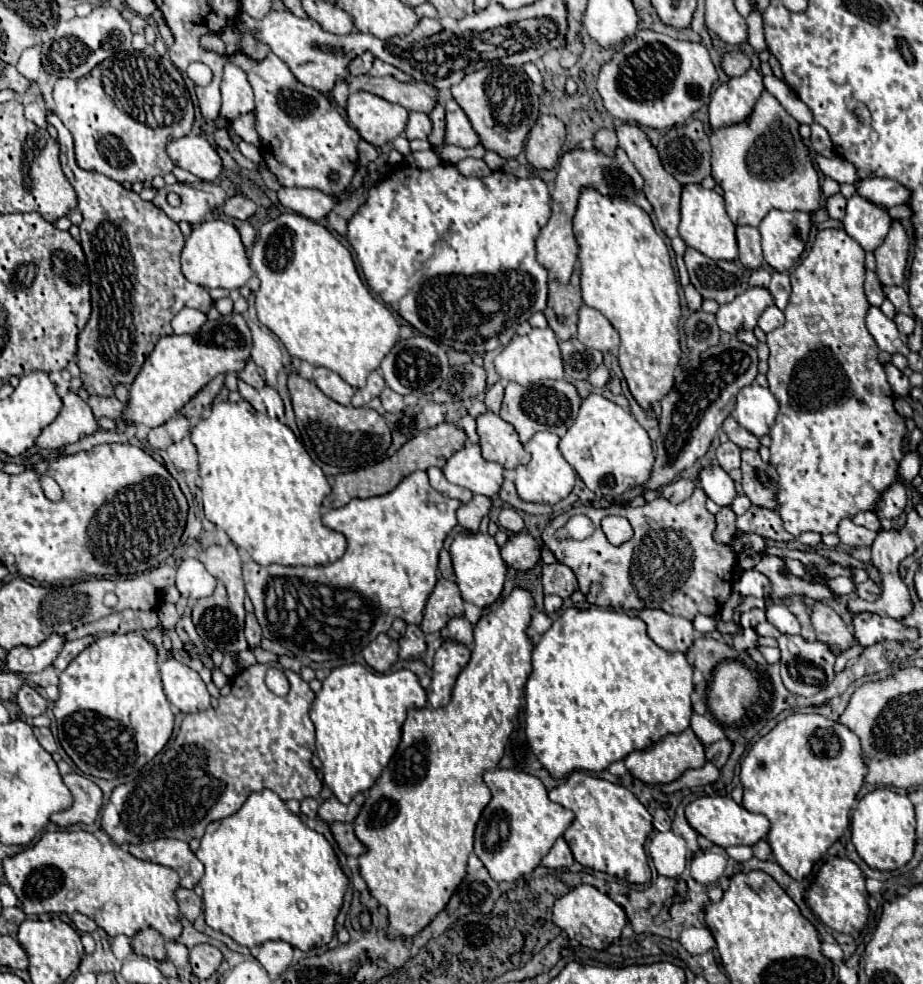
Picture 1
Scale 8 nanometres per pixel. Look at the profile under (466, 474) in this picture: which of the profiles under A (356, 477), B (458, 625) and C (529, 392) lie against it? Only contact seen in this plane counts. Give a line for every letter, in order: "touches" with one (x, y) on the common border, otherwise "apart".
A: touches (454, 452)
B: apart
C: apart

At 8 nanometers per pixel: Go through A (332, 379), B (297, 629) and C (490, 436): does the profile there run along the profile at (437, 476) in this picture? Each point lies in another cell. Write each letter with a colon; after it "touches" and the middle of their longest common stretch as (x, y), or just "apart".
A: apart
B: touches (441, 492)
C: apart

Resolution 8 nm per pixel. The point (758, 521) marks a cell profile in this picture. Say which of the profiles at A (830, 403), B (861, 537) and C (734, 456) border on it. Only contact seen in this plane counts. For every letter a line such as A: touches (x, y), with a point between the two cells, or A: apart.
A: touches (783, 524)
B: apart
C: apart

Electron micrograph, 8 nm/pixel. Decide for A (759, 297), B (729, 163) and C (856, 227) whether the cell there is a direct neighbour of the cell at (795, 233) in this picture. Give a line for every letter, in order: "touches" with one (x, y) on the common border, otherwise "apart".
A: apart
B: touches (782, 210)
C: apart

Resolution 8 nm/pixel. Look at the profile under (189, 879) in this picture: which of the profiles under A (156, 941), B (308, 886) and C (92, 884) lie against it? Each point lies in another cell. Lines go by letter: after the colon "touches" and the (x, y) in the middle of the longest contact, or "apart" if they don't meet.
A: apart
B: touches (203, 868)
C: touches (157, 863)

